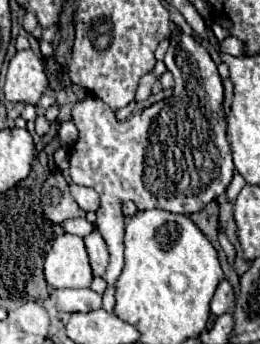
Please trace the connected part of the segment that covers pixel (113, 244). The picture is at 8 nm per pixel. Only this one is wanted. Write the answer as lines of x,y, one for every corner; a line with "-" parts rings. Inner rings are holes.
176,28
170,34
170,48
166,52
164,64
168,66
168,70
174,74
174,80
176,80
172,96
152,104
150,108
144,108
140,114
130,116
124,122
118,122
110,106
94,96
88,96
86,100
76,102
76,106
72,108
72,122
76,124
80,136
70,150
70,178
80,186
94,188
102,198
102,204
96,210
96,216
98,216
96,228
102,234
110,252
110,264
104,274
104,280
108,282
108,290
102,300
102,308
106,312
114,310
114,282
118,280
118,274
122,272
122,266
124,266
122,202
132,200
138,206
138,210
160,208
172,214
188,216
192,212
202,210
208,202
224,194
234,174
234,162
232,162
232,152
230,152
228,134
226,134
226,116
222,108
224,88
218,74
218,66
210,58
210,52
198,38

